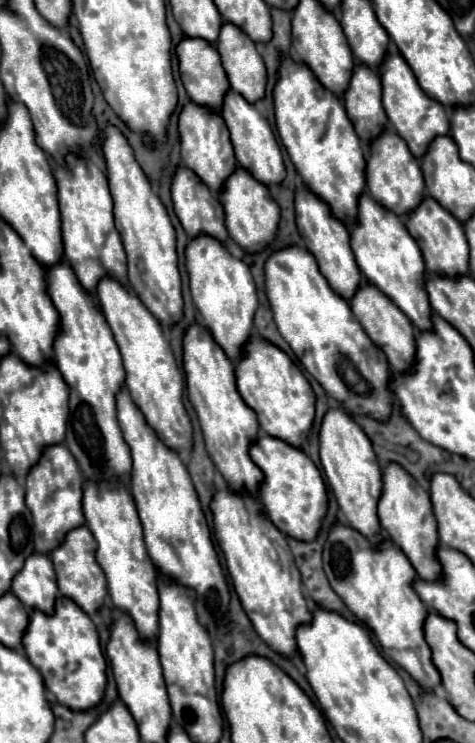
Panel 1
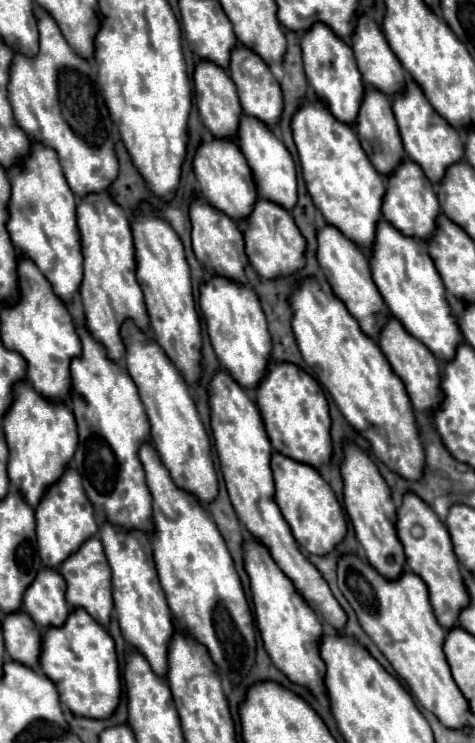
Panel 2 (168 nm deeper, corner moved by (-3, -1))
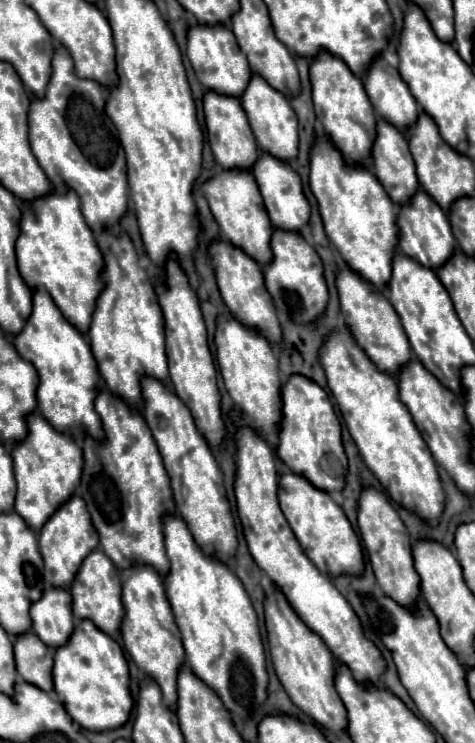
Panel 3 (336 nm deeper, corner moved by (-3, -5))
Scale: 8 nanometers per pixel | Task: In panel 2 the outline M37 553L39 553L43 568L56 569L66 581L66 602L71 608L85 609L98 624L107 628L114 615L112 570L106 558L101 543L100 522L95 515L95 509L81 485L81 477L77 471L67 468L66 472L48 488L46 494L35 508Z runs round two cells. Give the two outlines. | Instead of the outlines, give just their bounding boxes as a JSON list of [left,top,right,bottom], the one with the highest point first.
[[35,468,100,569],[59,535,114,628]]

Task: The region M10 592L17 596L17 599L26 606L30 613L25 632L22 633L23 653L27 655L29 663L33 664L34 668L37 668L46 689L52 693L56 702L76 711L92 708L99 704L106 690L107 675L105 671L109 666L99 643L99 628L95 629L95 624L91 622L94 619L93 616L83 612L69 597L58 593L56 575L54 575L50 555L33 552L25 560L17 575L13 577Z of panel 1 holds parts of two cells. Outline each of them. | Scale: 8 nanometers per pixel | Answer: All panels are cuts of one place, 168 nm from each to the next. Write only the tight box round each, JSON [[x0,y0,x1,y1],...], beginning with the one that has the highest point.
[[10,552,59,613],[22,594,109,710]]

